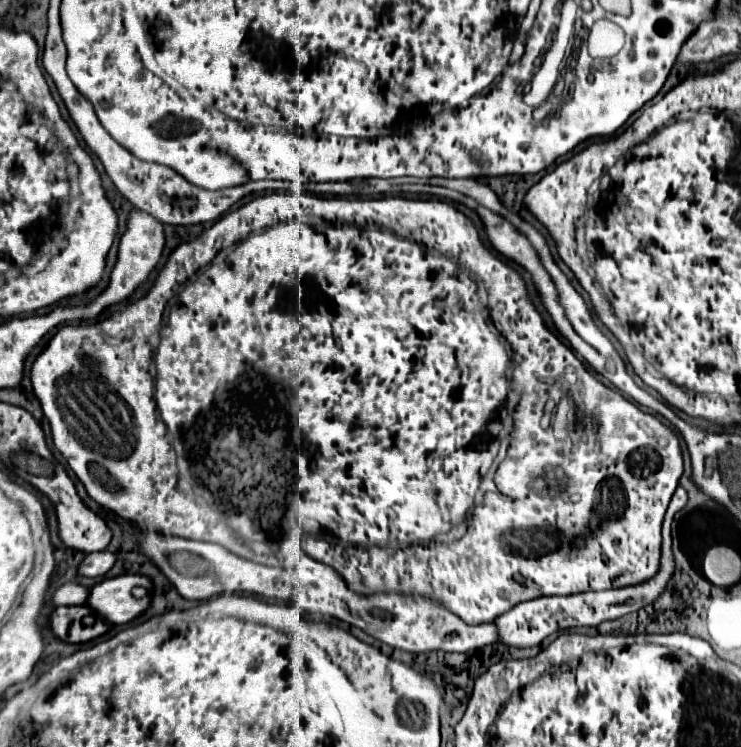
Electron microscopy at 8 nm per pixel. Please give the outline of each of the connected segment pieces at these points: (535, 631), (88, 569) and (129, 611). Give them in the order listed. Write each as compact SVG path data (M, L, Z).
M678 489L678 493L674 493L671 498L662 524L661 564L655 578L651 578L649 582L643 582L641 586L627 586L627 588L605 590L605 592L583 592L583 594L573 594L573 596L549 596L549 598L541 596L541 598L523 602L495 620L501 642L507 646L517 646L517 648L537 646L547 636L557 634L561 630L579 628L579 626L599 626L605 620L621 618L635 610L641 610L649 602L655 602L655 598L659 598L659 594L663 594L663 588L667 588L667 582L671 580L671 574L675 572L671 524L675 514L687 504L687 501L688 495L684 489Z
M103 550L103 552L91 552L87 554L85 562L79 566L79 572L83 576L89 576L89 578L95 578L95 576L105 576L113 564L115 564L115 554Z
M123 574L117 578L109 578L91 588L87 604L111 624L127 624L141 616L151 606L149 596L135 598L131 594L131 588L151 584L153 584L151 578L141 574Z

